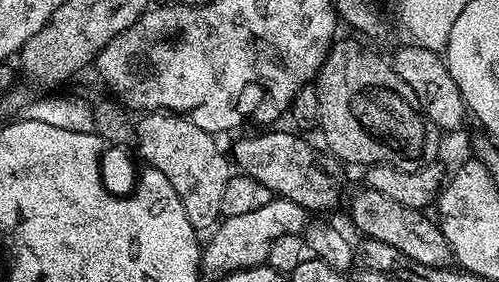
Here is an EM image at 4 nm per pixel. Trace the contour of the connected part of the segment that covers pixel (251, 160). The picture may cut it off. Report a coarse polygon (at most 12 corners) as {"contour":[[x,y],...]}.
{"contour":[[255,132],[238,173],[308,212],[339,202],[339,178],[298,133]]}

